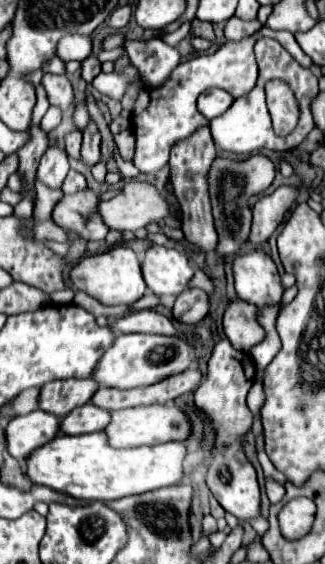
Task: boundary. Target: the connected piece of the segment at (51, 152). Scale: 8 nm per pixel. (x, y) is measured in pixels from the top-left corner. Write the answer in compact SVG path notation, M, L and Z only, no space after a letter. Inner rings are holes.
M55 146L47 148L37 168L37 180L43 182L47 188L61 188L67 172L69 172L67 154Z

